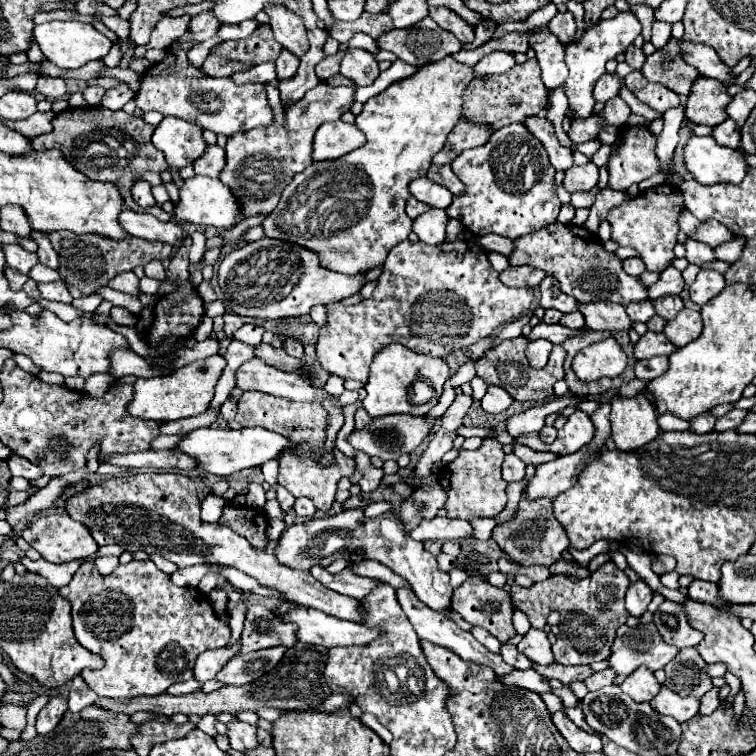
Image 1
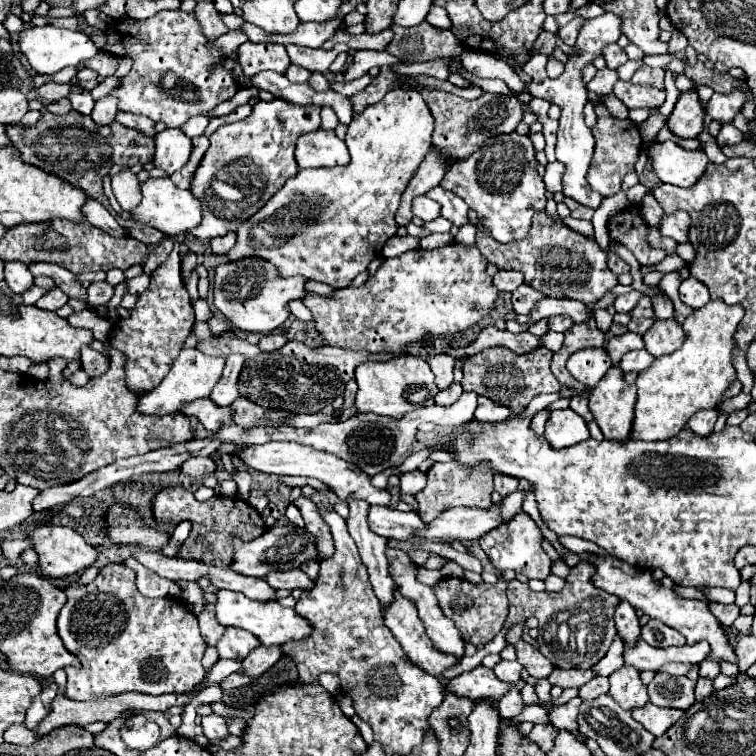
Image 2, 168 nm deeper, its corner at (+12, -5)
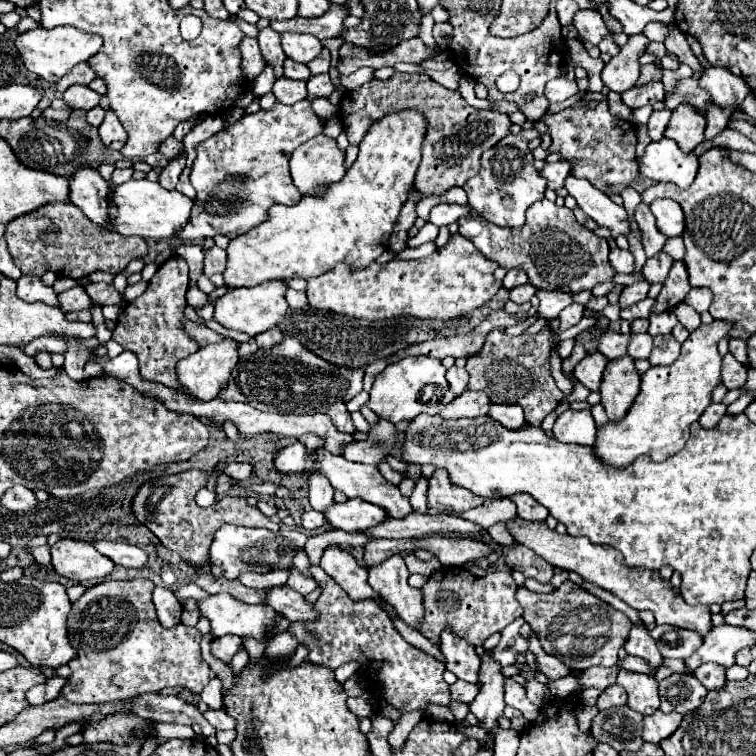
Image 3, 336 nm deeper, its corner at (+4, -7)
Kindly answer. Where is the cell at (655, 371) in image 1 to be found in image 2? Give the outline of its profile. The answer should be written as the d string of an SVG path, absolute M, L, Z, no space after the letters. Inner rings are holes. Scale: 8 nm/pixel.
M632 350L632 352L628 352L624 356L624 360L620 362L620 368L624 372L636 372L636 374L640 374L640 372L648 370L648 366L652 362L654 362L654 358L652 358L652 354L648 354L648 350Z

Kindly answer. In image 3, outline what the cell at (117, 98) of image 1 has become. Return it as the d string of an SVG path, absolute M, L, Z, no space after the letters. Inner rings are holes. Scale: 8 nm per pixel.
M112 110L106 112L106 118L104 118L102 126L100 126L100 138L112 150L120 150L128 140L128 134L124 132L124 126L120 124L118 116Z

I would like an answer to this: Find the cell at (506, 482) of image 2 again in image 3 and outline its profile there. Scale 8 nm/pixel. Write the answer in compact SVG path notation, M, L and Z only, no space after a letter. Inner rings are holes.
M516 494L512 496L512 502L518 506L518 516L522 516L524 520L546 520L548 516L548 508L538 504L528 494Z

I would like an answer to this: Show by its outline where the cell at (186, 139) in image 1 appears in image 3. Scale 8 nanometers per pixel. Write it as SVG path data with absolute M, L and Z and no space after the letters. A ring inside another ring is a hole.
M184 154L168 162L168 166L162 170L162 174L160 174L160 180L158 180L162 188L174 190L174 186L176 186L176 182L178 182L178 176L182 174L182 170L184 170L184 166L186 166L184 162L186 162L186 156L184 156Z

